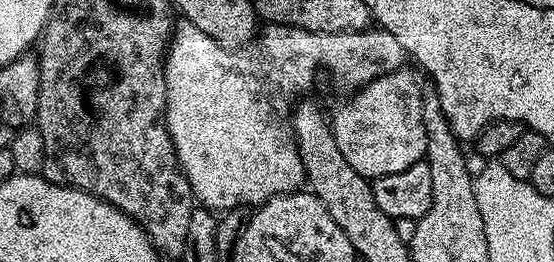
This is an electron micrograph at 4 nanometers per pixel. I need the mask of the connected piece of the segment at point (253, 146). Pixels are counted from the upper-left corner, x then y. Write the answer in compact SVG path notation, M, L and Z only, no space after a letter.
M186 20L180 21L174 27L171 40L163 60L165 68L165 80L167 81L167 131L171 137L171 143L175 145L175 155L179 161L179 166L183 170L183 175L189 180L191 193L206 209L212 212L226 212L236 208L258 208L271 198L276 198L282 194L296 193L304 185L305 175L303 173L303 161L299 158L299 149L295 143L295 133L291 130L289 115L293 109L293 103L315 82L315 73L318 70L328 70L335 77L335 82L339 86L351 86L358 88L367 86L373 80L377 80L386 74L392 74L395 70L404 69L408 61L405 48L401 48L401 43L394 36L389 36L389 32L382 28L368 28L365 30L350 30L349 32L305 32L305 28L293 28L292 26L276 26L267 24L262 27L258 35L259 55L256 58L242 58L242 53L225 52L225 47L214 42L209 35L201 32L193 23Z

